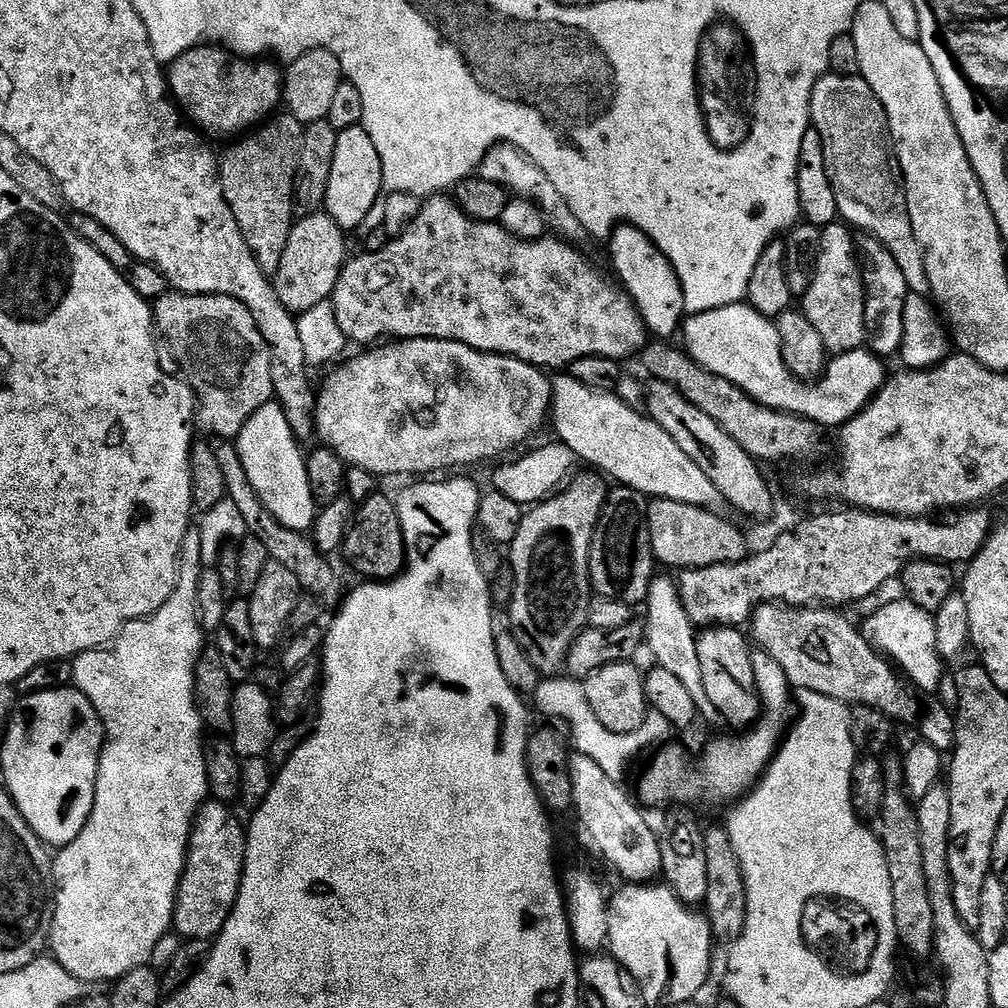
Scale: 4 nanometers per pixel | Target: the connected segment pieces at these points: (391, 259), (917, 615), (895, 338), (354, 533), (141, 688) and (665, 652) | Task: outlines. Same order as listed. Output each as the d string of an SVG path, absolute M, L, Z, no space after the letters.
M444 194L427 197L420 205L418 218L410 222L410 226L401 236L389 239L387 246L377 253L365 251L362 256L356 256L345 263L340 271L336 289L332 291L330 302L334 306L334 314L338 318L338 326L342 326L342 334L349 341L360 346L372 346L385 338L396 340L413 340L414 338L430 338L431 340L453 340L459 344L470 346L479 352L492 352L496 356L513 356L535 368L549 370L548 368L567 369L569 364L578 362L578 358L587 356L601 356L611 360L627 361L627 356L635 357L649 343L650 333L644 326L640 312L632 303L628 293L615 283L612 284L580 253L579 247L573 246L567 240L559 238L541 238L538 240L520 240L510 234L503 224L493 222L487 224L481 220L472 220L459 208L455 199Z
M907 598L899 599L882 605L862 624L863 635L867 636L868 643L887 657L917 689L920 687L924 692L936 692L940 688L940 679L944 676L946 664L935 646L935 615L922 610L922 606L914 606L914 602Z
M867 234L855 237L858 259L864 273L864 325L866 326L867 351L873 352L881 358L894 357L903 346L903 332L905 327L906 302L909 296L908 283L902 275L898 262L894 262L894 254L878 242L878 238Z
M377 494L357 507L342 545L342 556L348 559L348 564L354 571L361 572L364 578L372 582L395 580L403 572L406 559L404 535L400 509L393 497L391 500L388 496Z
M189 530L180 551L180 575L176 577L176 589L170 594L168 601L152 616L142 620L131 620L117 634L110 646L95 648L93 652L83 652L81 656L75 657L71 661L73 666L72 684L92 703L94 710L100 715L100 720L104 723L106 739L104 748L100 751L100 769L96 779L94 810L90 814L88 825L82 830L82 834L78 834L78 838L74 838L74 842L59 849L54 856L52 865L54 911L52 913L50 952L65 970L74 974L74 978L83 980L89 986L100 984L103 980L108 980L107 982L121 980L123 976L130 974L130 970L145 967L149 963L148 959L155 954L160 939L167 934L168 928L170 932L173 927L172 915L176 913L176 890L180 885L180 879L184 873L184 863L188 857L188 839L192 836L192 826L197 812L210 796L204 762L206 729L203 720L200 719L200 707L196 704L196 691L194 690L196 665L202 659L200 651L203 650L204 639L206 639L206 633L200 626L200 613L196 606L200 575L204 573L204 570L199 531Z
M657 575L652 581L646 609L648 608L648 620L644 624L646 648L652 651L655 663L665 668L674 678L682 682L683 688L694 698L694 706L701 719L712 718L715 715L714 702L706 698L706 686L702 686L702 669L698 667L698 650L696 649L697 629L680 601L680 590L675 579L668 576Z

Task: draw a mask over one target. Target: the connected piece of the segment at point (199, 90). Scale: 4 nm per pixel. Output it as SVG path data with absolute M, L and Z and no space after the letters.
M201 46L186 50L166 68L168 91L181 113L205 137L213 138L212 136L217 136L220 140L225 139L224 141L239 137L241 134L263 125L277 111L275 108L281 107L284 81L285 77L282 75L282 68L279 63L268 58L256 59L233 55L233 53L220 46Z

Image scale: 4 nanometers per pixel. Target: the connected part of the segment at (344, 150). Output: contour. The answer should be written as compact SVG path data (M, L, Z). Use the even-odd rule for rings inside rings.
M362 126L340 132L324 203L328 215L334 218L338 227L345 230L358 227L371 214L372 207L381 203L386 188L383 171L384 163L378 158L378 150L374 150L374 142L370 142L370 134L366 134Z

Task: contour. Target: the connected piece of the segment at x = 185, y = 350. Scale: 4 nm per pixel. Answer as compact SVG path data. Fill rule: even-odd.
M169 290L154 301L154 328L168 343L174 359L185 372L186 382L196 393L198 424L221 441L232 442L254 410L274 400L274 382L270 378L270 350L246 306L229 296L191 296Z

